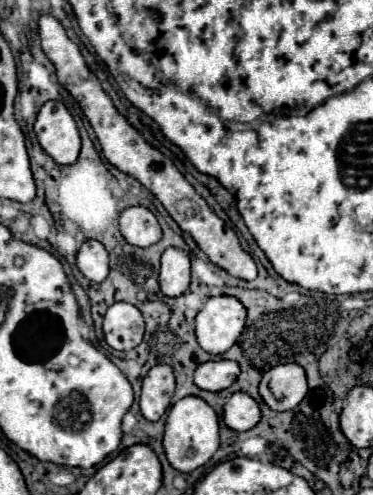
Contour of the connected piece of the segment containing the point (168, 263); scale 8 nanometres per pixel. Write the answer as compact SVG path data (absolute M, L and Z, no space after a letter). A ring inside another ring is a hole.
M166 248L160 266L160 288L166 296L180 296L190 286L190 256L180 248Z

